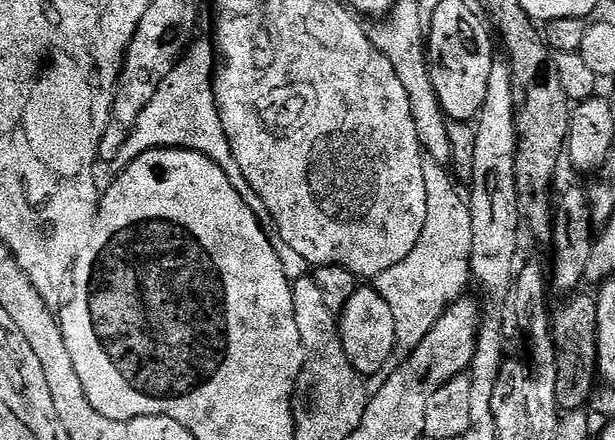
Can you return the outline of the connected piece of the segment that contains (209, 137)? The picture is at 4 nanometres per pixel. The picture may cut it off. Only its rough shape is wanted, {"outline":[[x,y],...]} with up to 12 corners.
{"outline":[[198,40],[141,110],[116,169],[184,148],[239,176],[215,105],[217,48]]}

